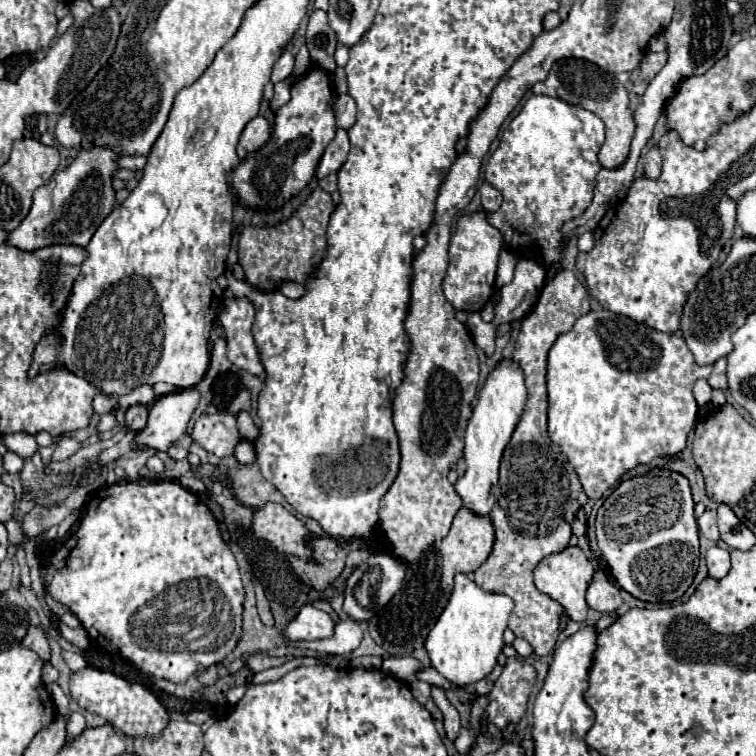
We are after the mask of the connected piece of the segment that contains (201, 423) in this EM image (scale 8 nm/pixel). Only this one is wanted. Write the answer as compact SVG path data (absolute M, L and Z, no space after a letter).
M228 412L200 416L194 424L192 438L218 458L234 456L234 448L242 440L236 428L236 416Z

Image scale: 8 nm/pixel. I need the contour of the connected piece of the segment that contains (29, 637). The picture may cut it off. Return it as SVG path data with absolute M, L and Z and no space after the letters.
M28 628L28 634L26 634L26 638L22 640L22 644L26 646L26 648L30 648L32 652L36 652L42 660L50 660L50 646L48 646L48 640L46 640L46 636L38 630L38 628Z

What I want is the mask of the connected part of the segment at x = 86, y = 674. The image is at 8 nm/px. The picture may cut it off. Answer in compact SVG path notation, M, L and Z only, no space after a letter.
M84 668L74 672L70 676L70 696L80 708L102 716L108 724L132 738L156 740L156 736L160 736L160 732L164 732L170 722L168 710L144 684L128 682L126 678L116 676L112 672L102 672L96 668Z

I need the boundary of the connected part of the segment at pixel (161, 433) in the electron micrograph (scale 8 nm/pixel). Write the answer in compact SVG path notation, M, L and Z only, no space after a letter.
M196 388L160 396L152 404L148 424L142 432L138 432L136 442L156 450L168 450L168 446L186 432L198 402L200 392L196 392Z

